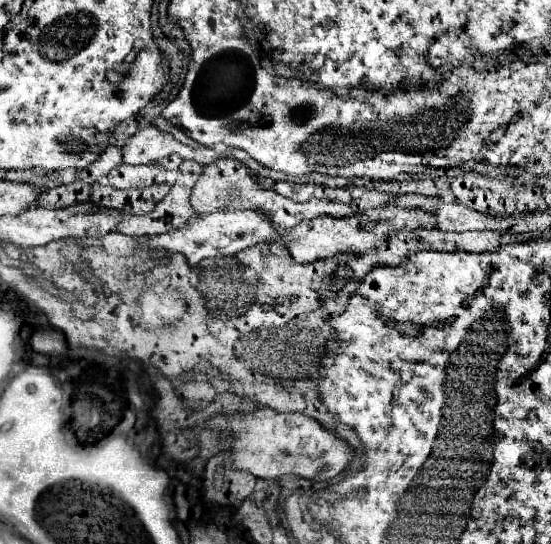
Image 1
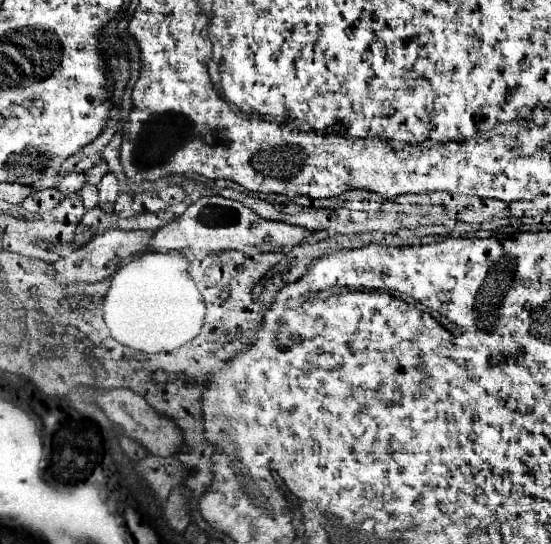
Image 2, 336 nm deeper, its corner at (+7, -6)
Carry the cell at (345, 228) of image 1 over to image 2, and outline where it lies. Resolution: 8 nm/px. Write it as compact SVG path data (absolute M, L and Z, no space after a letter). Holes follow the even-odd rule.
M202 196L186 208L186 212L162 228L154 230L152 240L148 242L150 250L200 250L204 254L220 250L240 250L246 246L256 246L262 252L288 250L294 244L300 244L308 236L308 230L284 222L272 222L260 218L256 212L246 208L240 202L226 200L222 196Z

